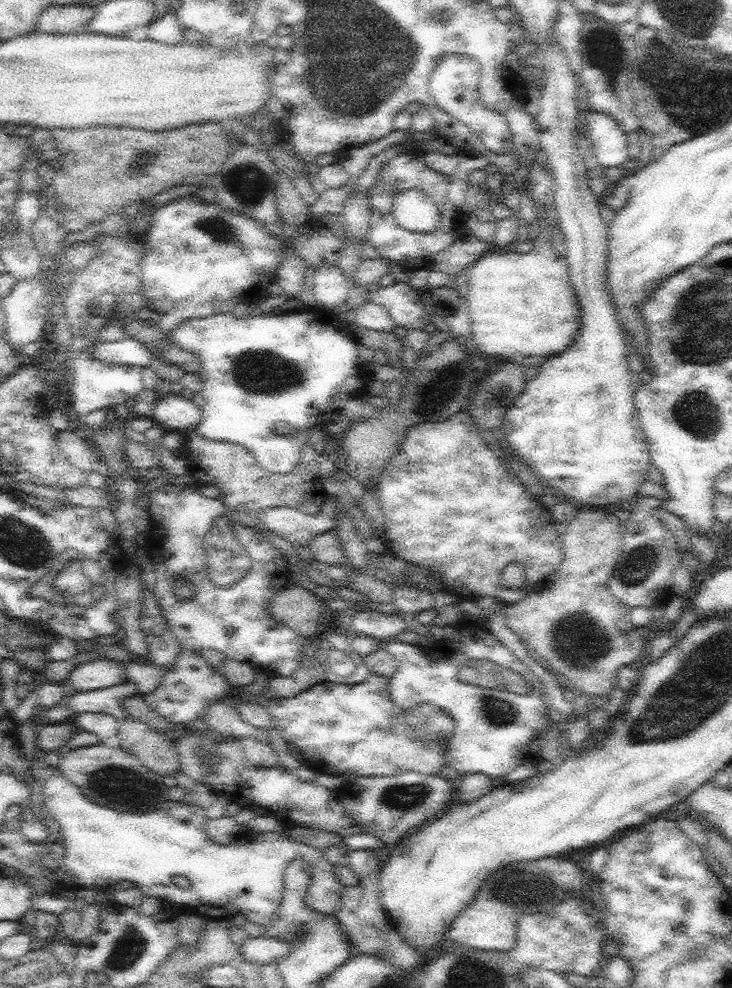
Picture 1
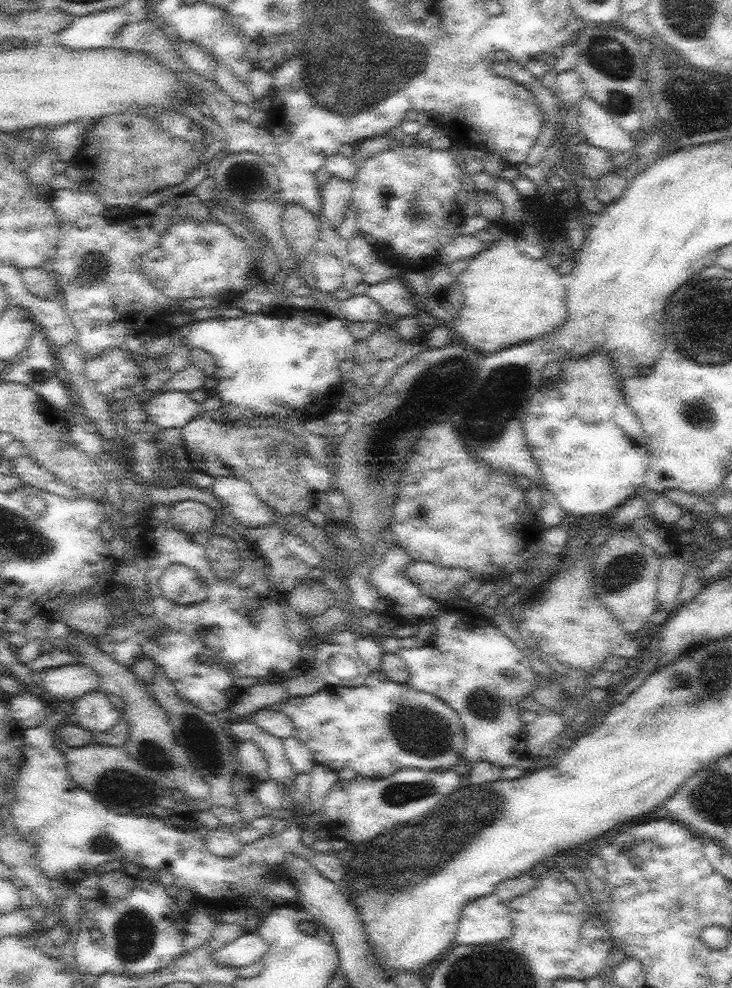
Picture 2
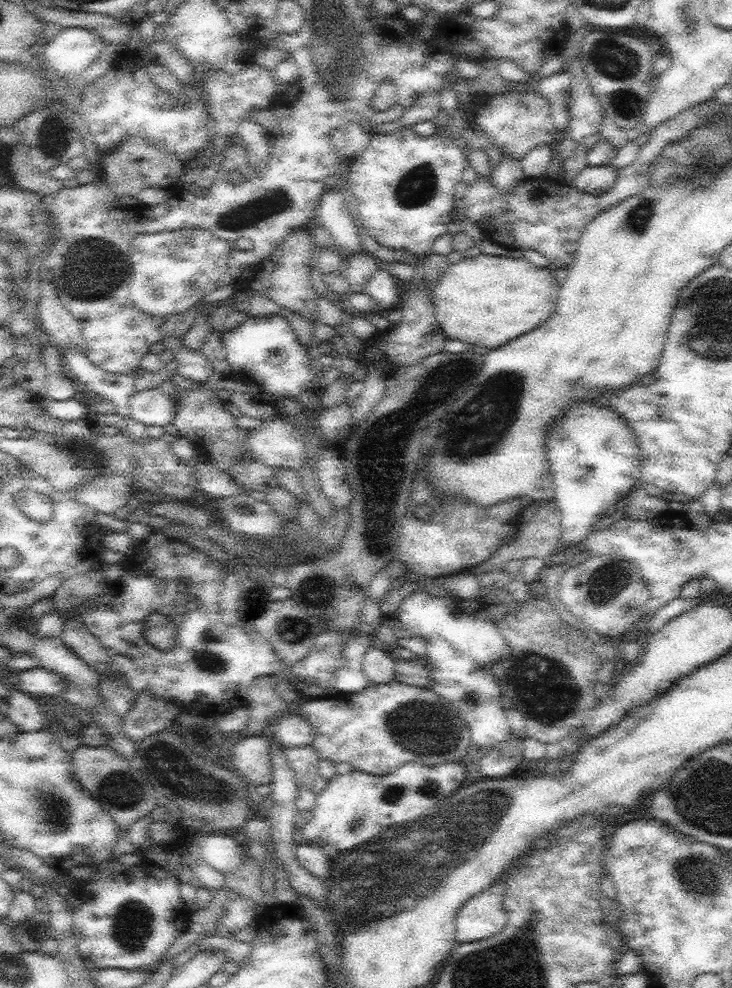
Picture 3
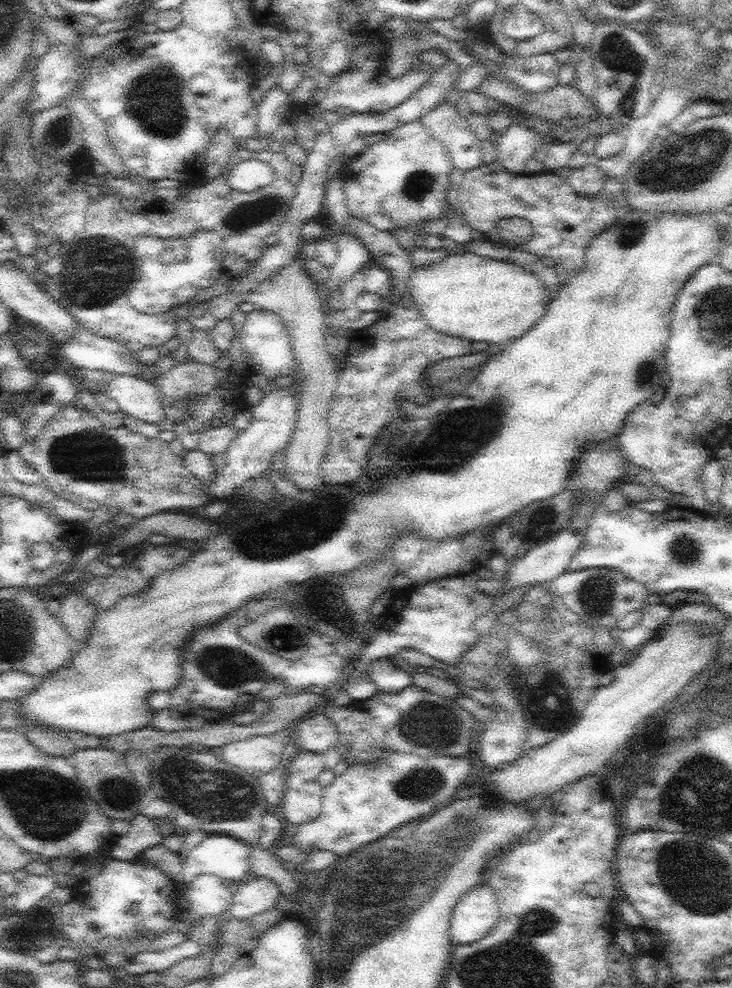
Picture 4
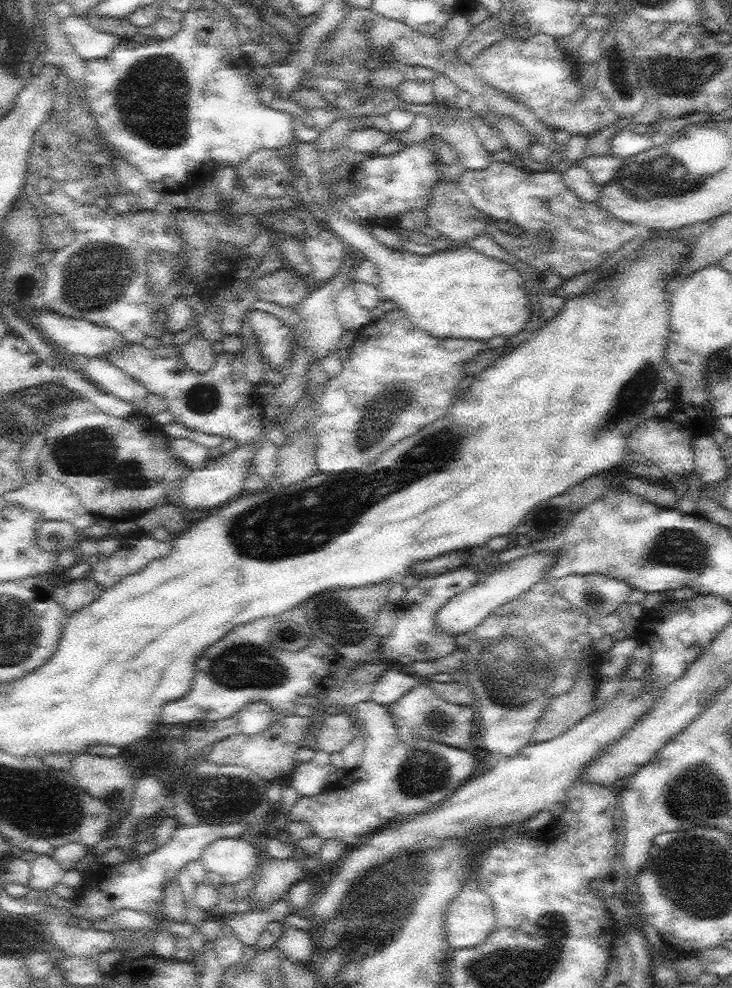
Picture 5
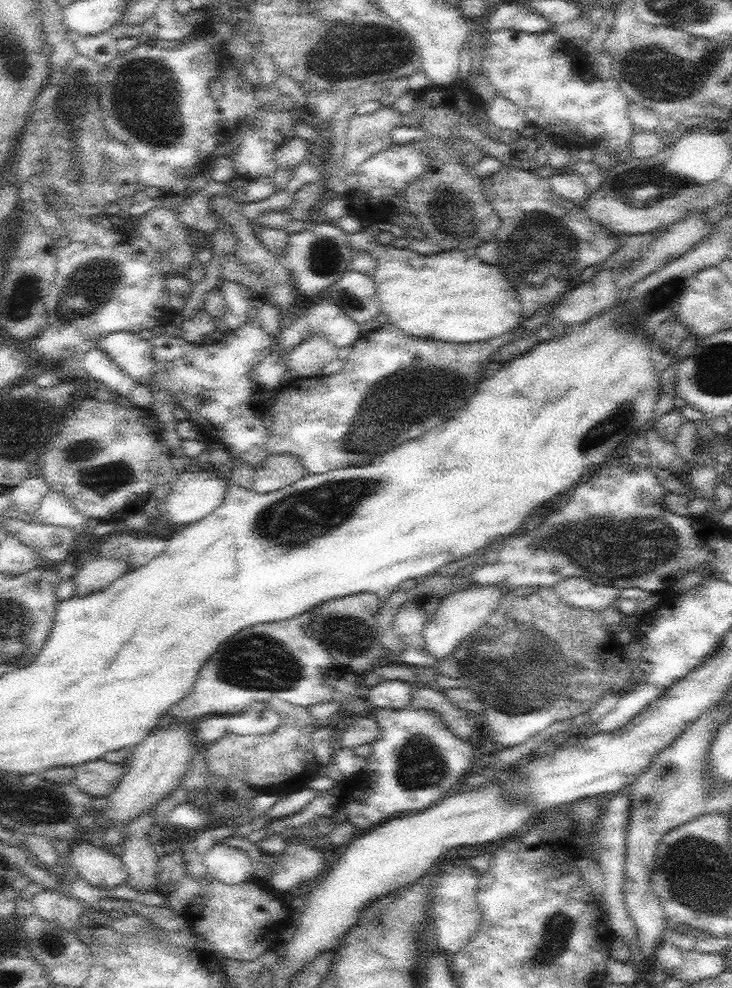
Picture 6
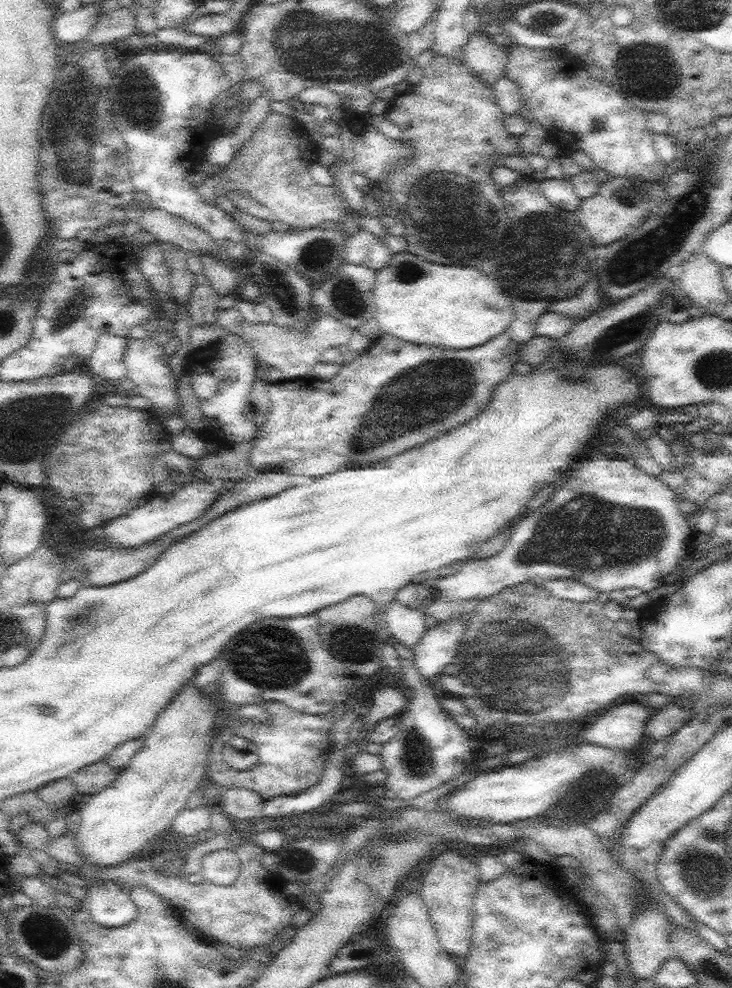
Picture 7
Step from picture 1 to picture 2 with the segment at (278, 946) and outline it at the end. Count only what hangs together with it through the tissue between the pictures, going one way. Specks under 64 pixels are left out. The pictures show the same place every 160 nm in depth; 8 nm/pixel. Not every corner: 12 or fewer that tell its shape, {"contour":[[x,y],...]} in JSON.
{"contour":[[250,930],[211,957],[242,968],[261,960],[269,944]]}

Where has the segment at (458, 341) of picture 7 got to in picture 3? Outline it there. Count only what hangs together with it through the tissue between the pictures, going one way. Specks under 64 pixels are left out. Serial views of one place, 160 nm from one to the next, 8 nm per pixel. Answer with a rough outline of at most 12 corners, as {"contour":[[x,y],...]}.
{"contour":[[449,263],[431,301],[448,339],[498,348],[545,324],[553,267]]}

